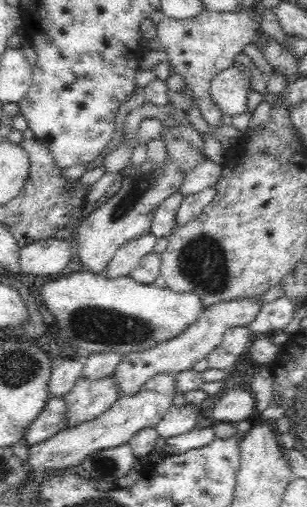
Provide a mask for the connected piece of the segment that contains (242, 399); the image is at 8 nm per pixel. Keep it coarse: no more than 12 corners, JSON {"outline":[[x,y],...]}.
{"outline":[[243,385],[221,392],[207,415],[212,423],[252,421],[256,398]]}

